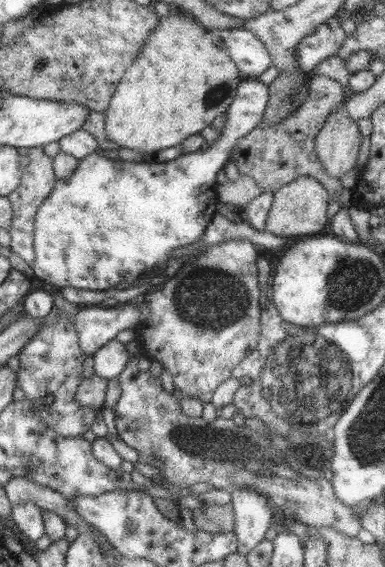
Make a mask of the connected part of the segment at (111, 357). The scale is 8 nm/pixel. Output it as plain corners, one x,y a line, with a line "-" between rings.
115,338
102,345
91,357
94,361
94,374
104,379
117,377
129,361
125,345

